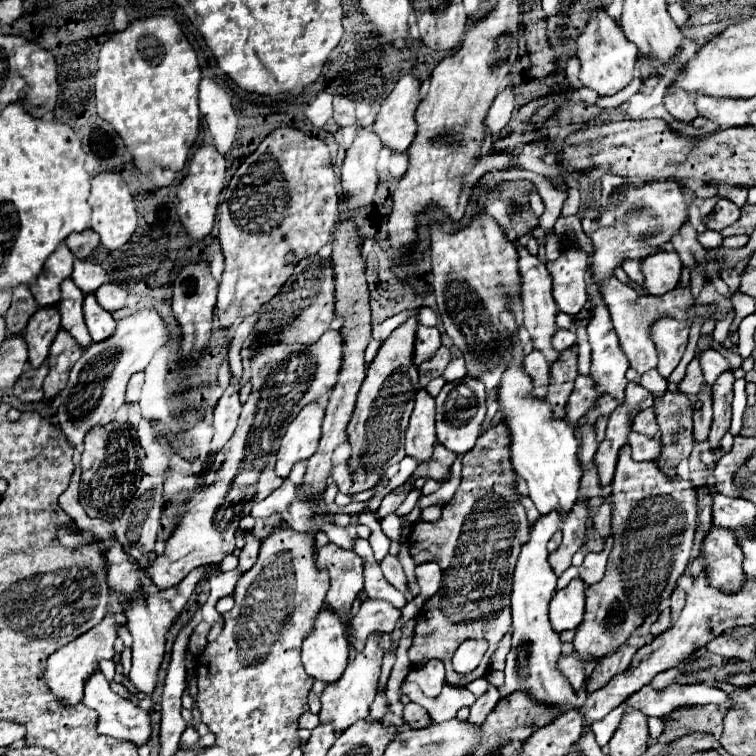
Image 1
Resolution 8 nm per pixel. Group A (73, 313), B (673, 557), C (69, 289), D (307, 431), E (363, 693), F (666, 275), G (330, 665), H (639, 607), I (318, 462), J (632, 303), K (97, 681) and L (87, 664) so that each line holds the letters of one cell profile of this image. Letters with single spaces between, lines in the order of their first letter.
A C
B H
D
E
F
G
I
J
K
L

